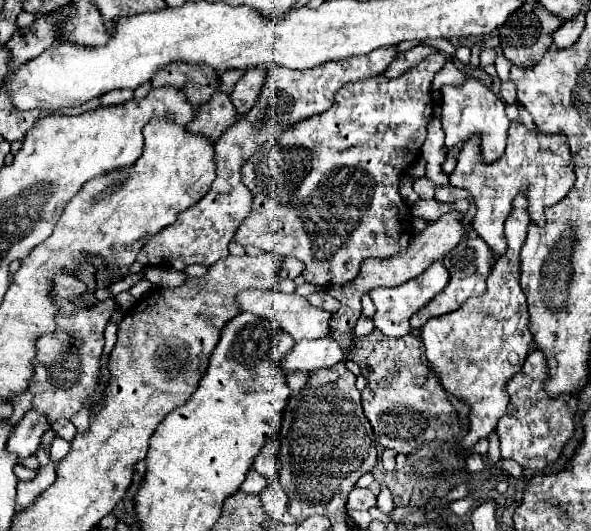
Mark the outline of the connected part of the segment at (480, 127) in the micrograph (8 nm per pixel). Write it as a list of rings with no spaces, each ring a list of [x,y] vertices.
[[[465,76],[465,82],[457,88],[453,86],[443,86],[443,112],[441,112],[441,124],[445,132],[445,146],[453,148],[457,144],[463,144],[471,134],[477,134],[483,138],[481,148],[483,148],[483,158],[487,162],[497,160],[507,142],[507,128],[509,128],[509,118],[505,114],[503,102],[493,94],[481,80]]]

